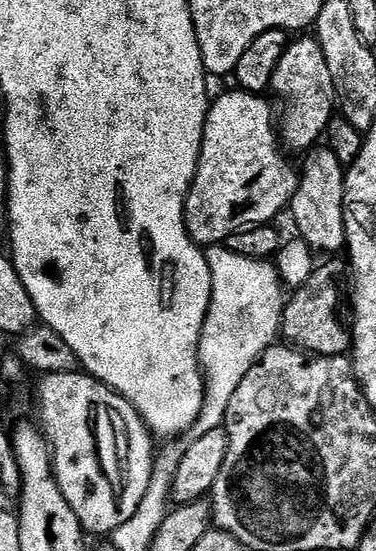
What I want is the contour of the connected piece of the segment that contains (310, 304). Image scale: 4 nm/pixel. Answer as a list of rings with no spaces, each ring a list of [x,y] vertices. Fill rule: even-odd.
[[[329,257],[326,263],[318,262],[314,266],[311,277],[303,286],[296,288],[288,296],[285,312],[281,315],[280,338],[288,346],[296,347],[310,355],[344,355],[348,356],[351,351],[351,327],[348,322],[341,320],[341,290],[347,287],[347,263],[344,258]]]

